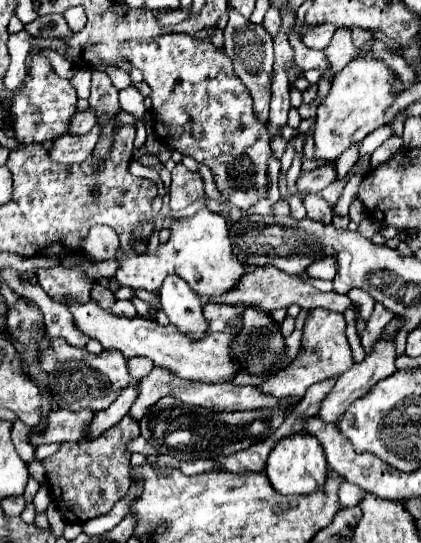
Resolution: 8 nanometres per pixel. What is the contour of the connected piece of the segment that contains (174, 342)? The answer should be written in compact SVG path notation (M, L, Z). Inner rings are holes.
M90 300L86 304L68 302L68 308L76 320L76 326L90 338L96 338L106 350L114 348L114 350L122 352L124 358L136 358L136 356L148 358L148 360L152 360L154 366L166 368L184 380L194 380L194 382L204 382L204 384L228 382L240 370L236 360L232 360L232 340L242 326L242 314L248 308L244 304L208 302L204 306L204 316L206 316L210 328L202 342L188 342L188 338L180 336L176 332L176 328L172 328L170 324L160 326L156 320L148 320L148 318L140 318L140 316L136 316L136 318L114 316L114 314L102 310L94 300Z

